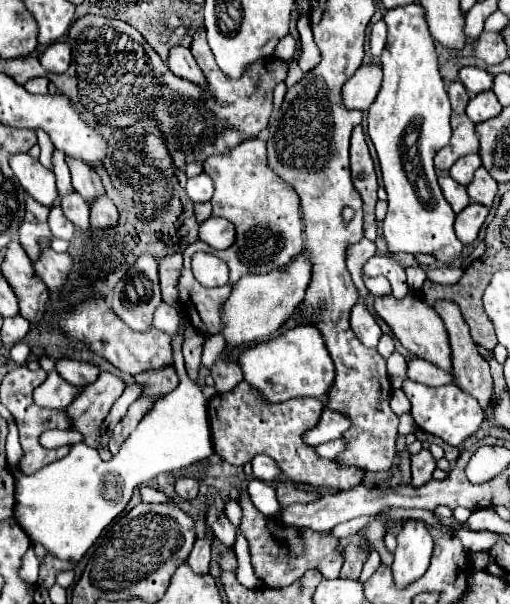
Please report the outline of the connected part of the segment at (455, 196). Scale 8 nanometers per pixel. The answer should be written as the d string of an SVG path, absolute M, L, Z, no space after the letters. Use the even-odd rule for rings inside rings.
M442 176L438 182L440 182L440 188L444 192L444 198L448 200L448 204L452 206L452 210L456 214L462 212L470 204L468 192L466 192L466 188L462 184L458 184L456 180L452 180L450 176Z

